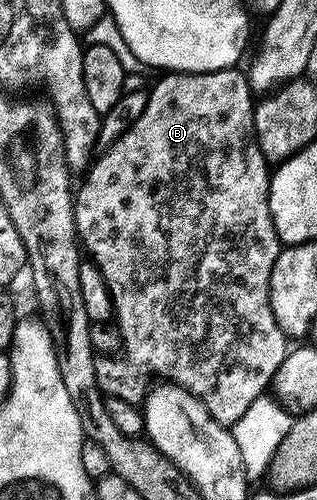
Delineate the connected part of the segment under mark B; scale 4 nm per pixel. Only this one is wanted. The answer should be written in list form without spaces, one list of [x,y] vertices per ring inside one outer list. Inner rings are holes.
[[[234,66],[214,72],[162,75],[162,80],[153,89],[148,89],[146,108],[138,120],[113,145],[104,149],[100,153],[101,157],[98,160],[96,157],[95,163],[84,173],[85,181],[82,182],[81,189],[76,189],[73,202],[73,220],[77,224],[77,234],[84,251],[105,279],[113,304],[115,323],[119,329],[120,343],[126,344],[133,351],[130,353],[145,363],[145,368],[153,364],[153,368],[161,368],[161,372],[177,376],[181,384],[189,384],[193,392],[201,392],[201,396],[205,396],[205,404],[213,408],[213,416],[217,416],[217,420],[221,420],[226,426],[237,424],[239,418],[247,414],[251,402],[266,395],[267,389],[272,385],[273,375],[287,355],[287,338],[279,322],[275,322],[269,297],[271,272],[283,247],[269,213],[271,168],[261,147],[257,145],[257,133],[253,131],[255,93],[249,86],[248,75],[239,69],[240,67]]]

